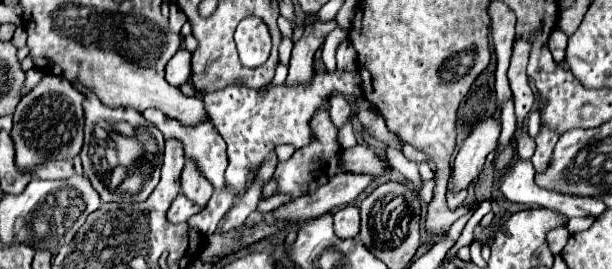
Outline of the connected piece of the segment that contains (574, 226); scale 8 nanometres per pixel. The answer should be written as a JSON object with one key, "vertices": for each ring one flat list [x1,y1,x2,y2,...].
{"vertices":[[585,216,585,218,571,218,571,220,567,222,567,230,573,234,573,232,579,232,579,230,589,228,593,222,595,222,595,218,591,218,591,216]]}

